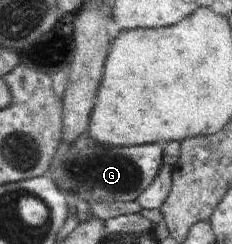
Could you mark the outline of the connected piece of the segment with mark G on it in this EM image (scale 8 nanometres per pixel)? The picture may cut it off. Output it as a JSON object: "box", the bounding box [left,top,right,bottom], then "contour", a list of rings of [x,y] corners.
{"box":[44,134,163,203],"contour":[[[81,134],[72,144],[59,144],[44,176],[53,180],[67,196],[75,197],[75,202],[123,203],[136,201],[143,190],[150,186],[163,164],[163,144],[111,147],[100,144],[87,134]]]}

